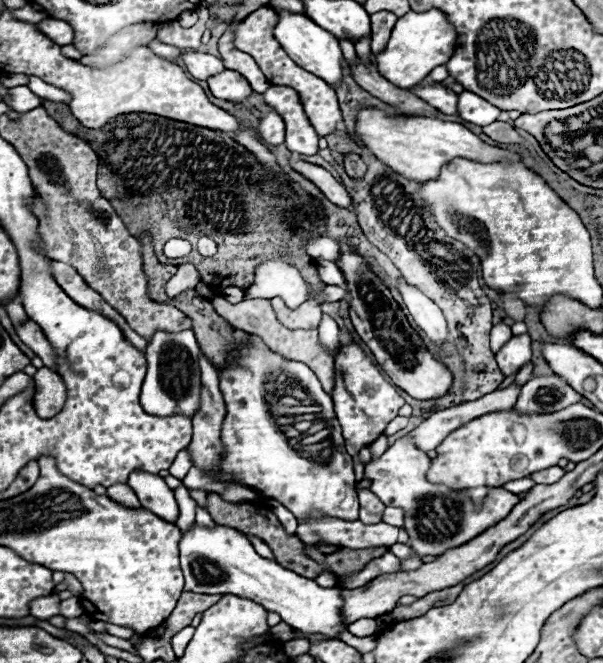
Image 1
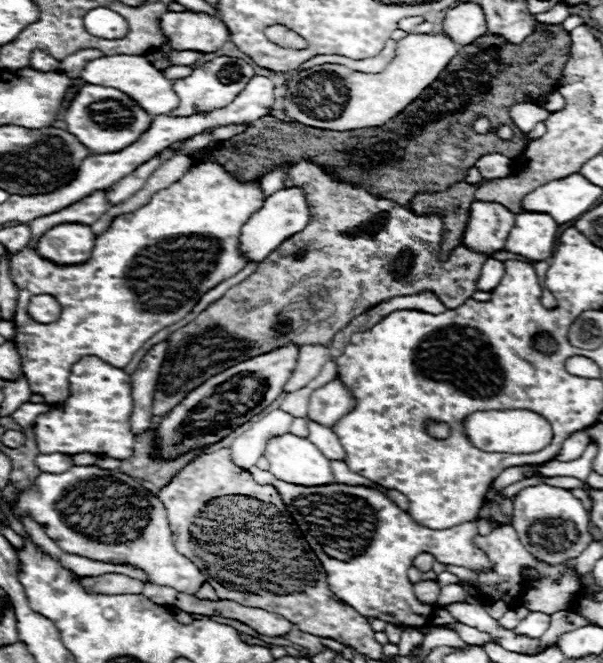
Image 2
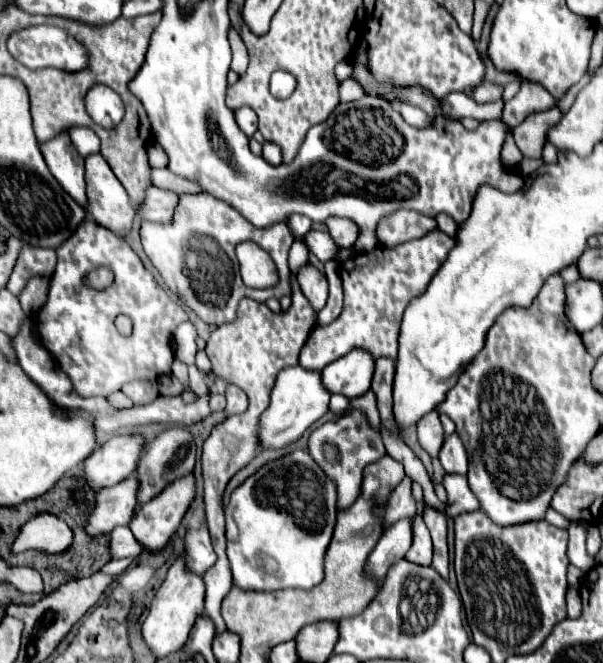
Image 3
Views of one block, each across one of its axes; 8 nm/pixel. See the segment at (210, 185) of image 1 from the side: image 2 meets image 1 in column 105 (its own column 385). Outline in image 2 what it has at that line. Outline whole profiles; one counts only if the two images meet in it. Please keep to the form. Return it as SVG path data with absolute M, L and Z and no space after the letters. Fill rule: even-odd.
M538 24L524 44L508 44L502 36L486 34L480 36L480 40L462 46L438 80L386 126L336 132L310 128L300 122L286 124L274 116L262 116L252 122L246 132L234 136L232 142L222 142L202 160L216 160L230 172L238 170L236 174L242 180L262 178L274 164L312 160L334 170L344 182L364 184L370 192L408 206L420 190L446 190L464 180L468 168L484 154L498 152L508 158L522 154L524 136L520 130L514 130L512 140L500 140L496 134L476 134L472 126L480 116L486 116L490 122L508 122L512 126L508 110L514 104L538 104L540 96L554 92L560 72L570 58L570 44L570 34L562 24ZM544 64L554 68L554 76L540 76Z

